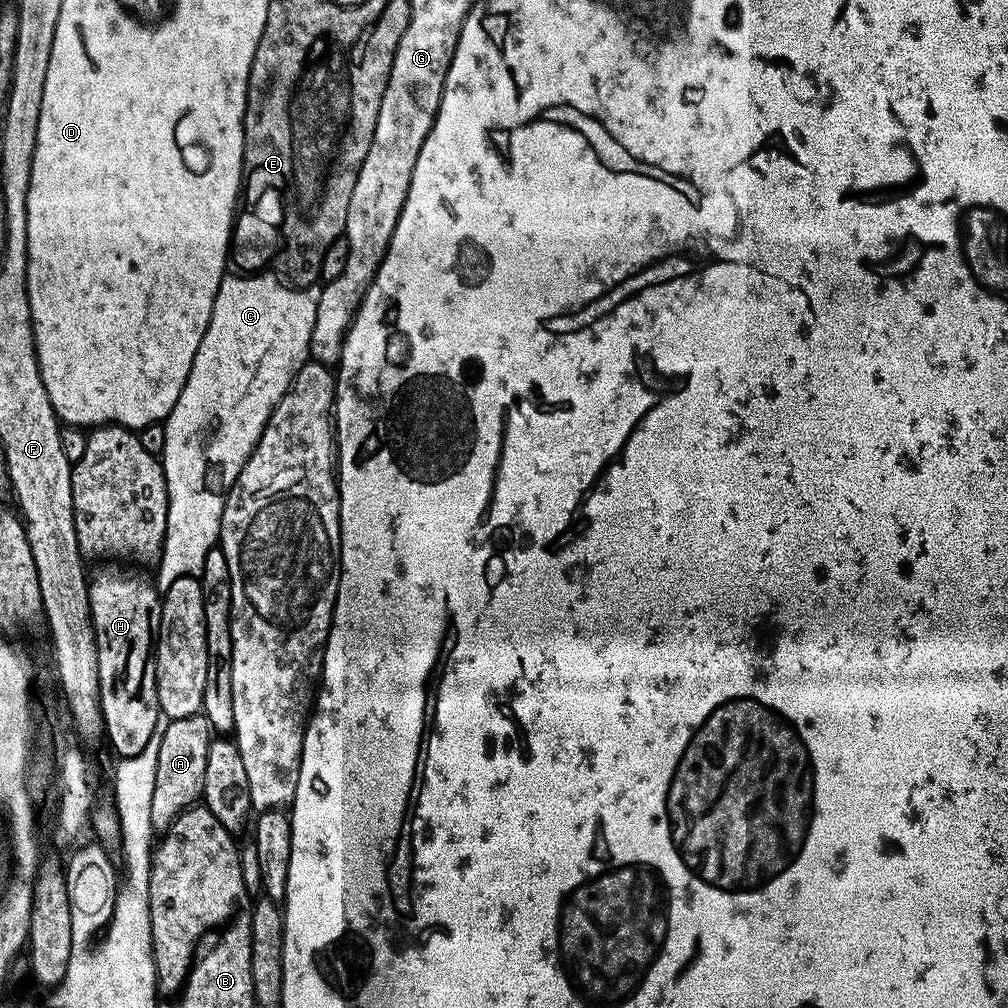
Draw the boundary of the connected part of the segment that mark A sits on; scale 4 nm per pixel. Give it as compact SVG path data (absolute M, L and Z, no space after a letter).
M202 714L170 720L158 751L158 772L154 774L153 797L150 801L150 818L156 830L168 825L201 799L206 778L206 750L214 733L208 727L208 719Z

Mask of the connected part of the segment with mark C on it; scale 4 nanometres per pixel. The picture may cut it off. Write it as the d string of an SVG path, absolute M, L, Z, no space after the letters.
M268 270L235 275L225 275L218 286L210 326L206 326L206 334L202 334L202 346L198 346L198 354L194 354L186 386L182 386L182 394L178 394L178 402L174 402L174 410L170 410L162 422L162 463L168 491L168 513L164 549L160 552L154 575L154 583L160 590L183 576L199 577L206 554L217 547L220 539L225 495L252 457L270 414L288 393L292 379L310 360L308 347L310 334L314 334L314 318L318 315L320 288L297 288Z

